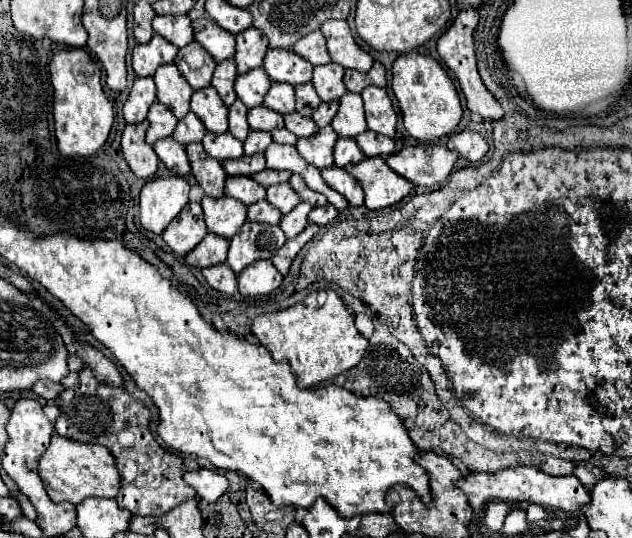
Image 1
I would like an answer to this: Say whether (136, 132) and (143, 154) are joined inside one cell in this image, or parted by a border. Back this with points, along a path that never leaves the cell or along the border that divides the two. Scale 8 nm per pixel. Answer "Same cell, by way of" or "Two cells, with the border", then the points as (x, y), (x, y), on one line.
Same cell, by way of (140, 143)

